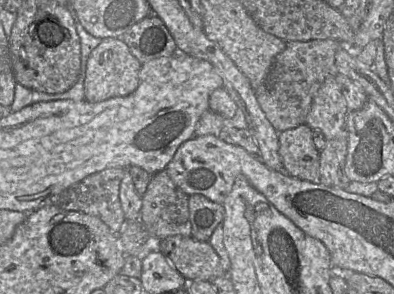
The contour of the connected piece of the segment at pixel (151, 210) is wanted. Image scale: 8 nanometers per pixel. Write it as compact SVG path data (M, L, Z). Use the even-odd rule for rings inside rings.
M165 169L151 176L142 195L139 219L153 242L176 235L192 236L188 195L174 184Z

